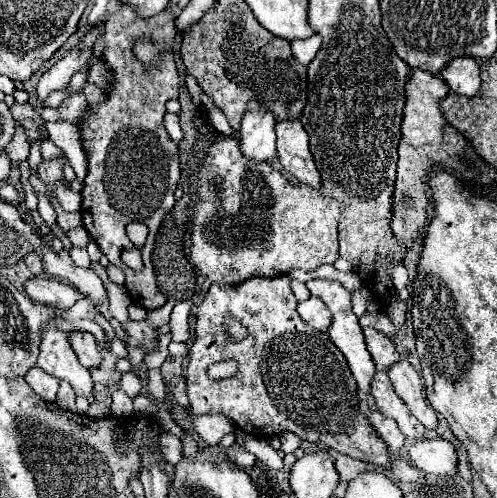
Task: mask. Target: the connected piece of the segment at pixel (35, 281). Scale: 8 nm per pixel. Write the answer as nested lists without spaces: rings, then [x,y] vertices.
[[[33,277],[33,279],[25,281],[23,293],[37,303],[55,305],[61,309],[69,309],[77,299],[83,297],[81,293],[77,293],[77,289],[73,285],[67,285],[63,281],[49,279],[49,277],[47,279],[45,277]]]

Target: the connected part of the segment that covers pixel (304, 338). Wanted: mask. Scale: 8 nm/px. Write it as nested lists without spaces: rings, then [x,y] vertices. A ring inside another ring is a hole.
[[[287,275],[253,277],[235,287],[211,285],[205,301],[197,307],[195,343],[187,357],[189,411],[193,415],[221,413],[257,439],[291,431],[323,449],[387,467],[391,457],[369,421],[359,413],[357,385],[345,357],[327,333],[307,327],[295,307],[297,301]],[[225,317],[235,317],[249,335],[243,341],[231,341],[225,331]],[[227,357],[237,359],[237,375],[213,381],[207,373],[209,363]]]

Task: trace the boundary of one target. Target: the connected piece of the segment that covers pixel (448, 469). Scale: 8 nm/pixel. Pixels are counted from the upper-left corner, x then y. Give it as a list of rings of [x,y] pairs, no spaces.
[[[441,437],[415,441],[409,447],[409,459],[421,471],[435,475],[453,475],[457,465],[457,455],[453,445]]]

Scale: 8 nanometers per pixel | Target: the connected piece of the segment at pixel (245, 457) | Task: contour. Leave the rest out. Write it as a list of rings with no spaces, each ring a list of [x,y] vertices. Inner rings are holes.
[[[237,443],[227,449],[227,457],[229,457],[233,463],[237,463],[239,467],[243,467],[243,469],[249,469],[249,467],[255,465],[255,455],[251,455],[249,451],[245,451],[245,449],[239,447]]]

